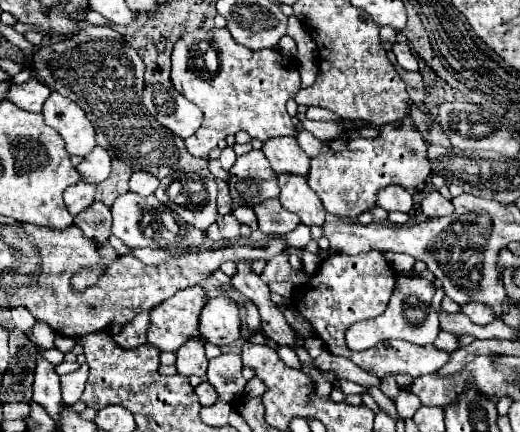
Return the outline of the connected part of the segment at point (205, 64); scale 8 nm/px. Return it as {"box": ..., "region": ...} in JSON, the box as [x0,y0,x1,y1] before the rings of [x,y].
{"box":[170,27,302,157],"region":[[[198,27],[182,33],[174,43],[170,79],[186,99],[204,111],[202,127],[186,139],[186,149],[194,157],[208,157],[218,147],[218,141],[238,131],[246,131],[260,141],[296,135],[286,101],[302,89],[300,73],[296,63],[286,59],[278,49],[250,51],[232,39],[228,27],[210,31]]]}

